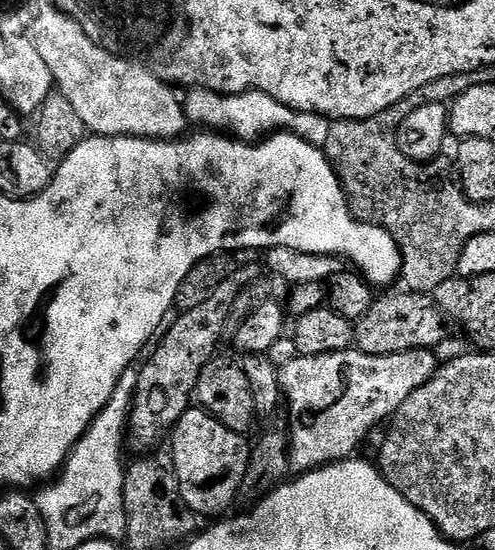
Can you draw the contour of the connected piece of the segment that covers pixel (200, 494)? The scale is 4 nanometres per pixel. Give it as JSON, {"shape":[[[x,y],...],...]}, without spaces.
{"shape":[[[200,408],[185,411],[185,415],[171,431],[172,438],[171,453],[175,476],[179,480],[181,501],[189,505],[198,516],[224,515],[224,510],[237,501],[243,476],[247,473],[250,443],[245,443],[238,431],[227,428],[218,418]]]}

